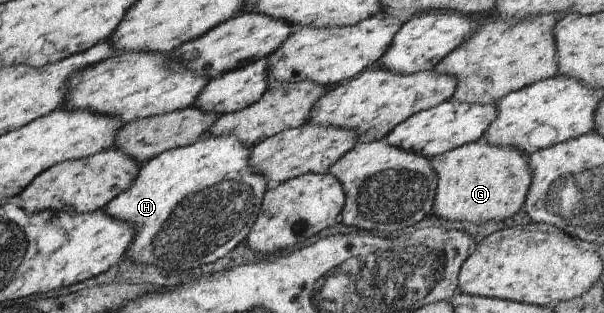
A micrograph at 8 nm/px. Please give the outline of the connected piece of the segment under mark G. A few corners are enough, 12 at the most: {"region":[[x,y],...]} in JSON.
{"region":[[480,137],[429,159],[432,212],[482,224],[516,214],[527,154]]}

